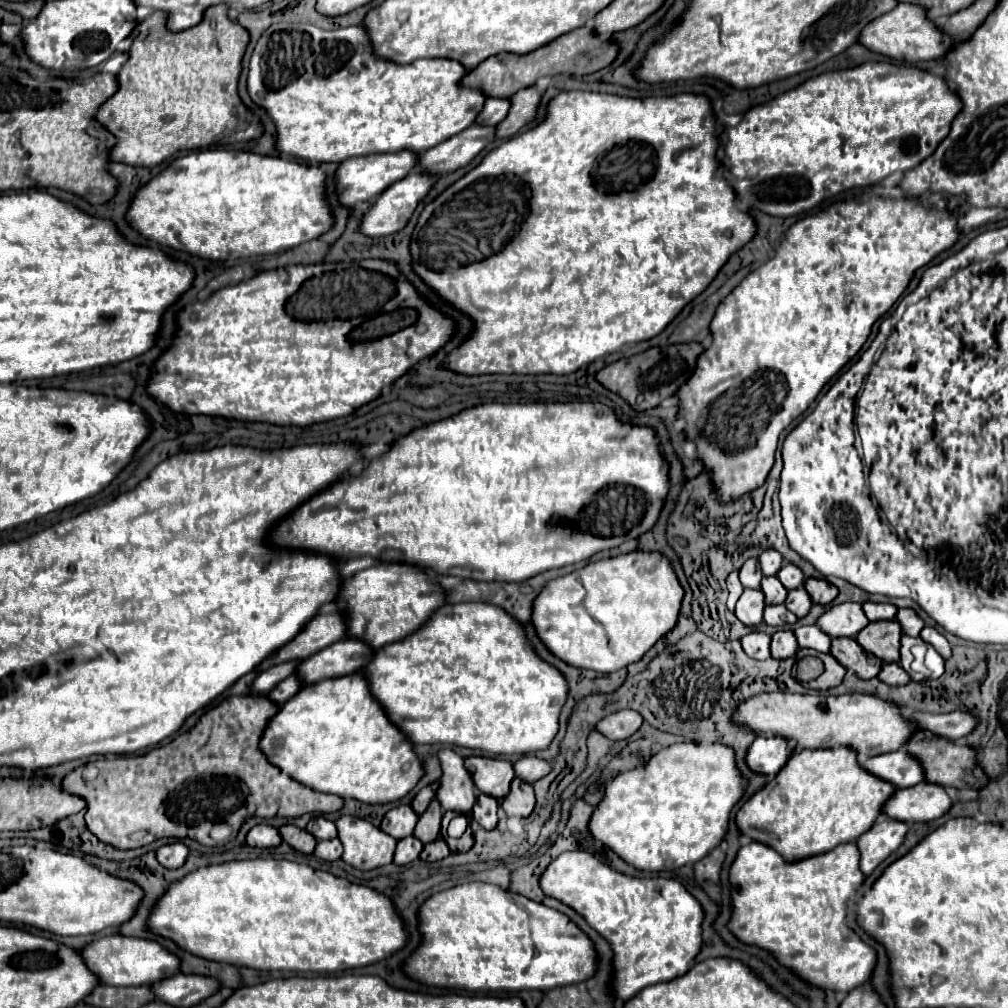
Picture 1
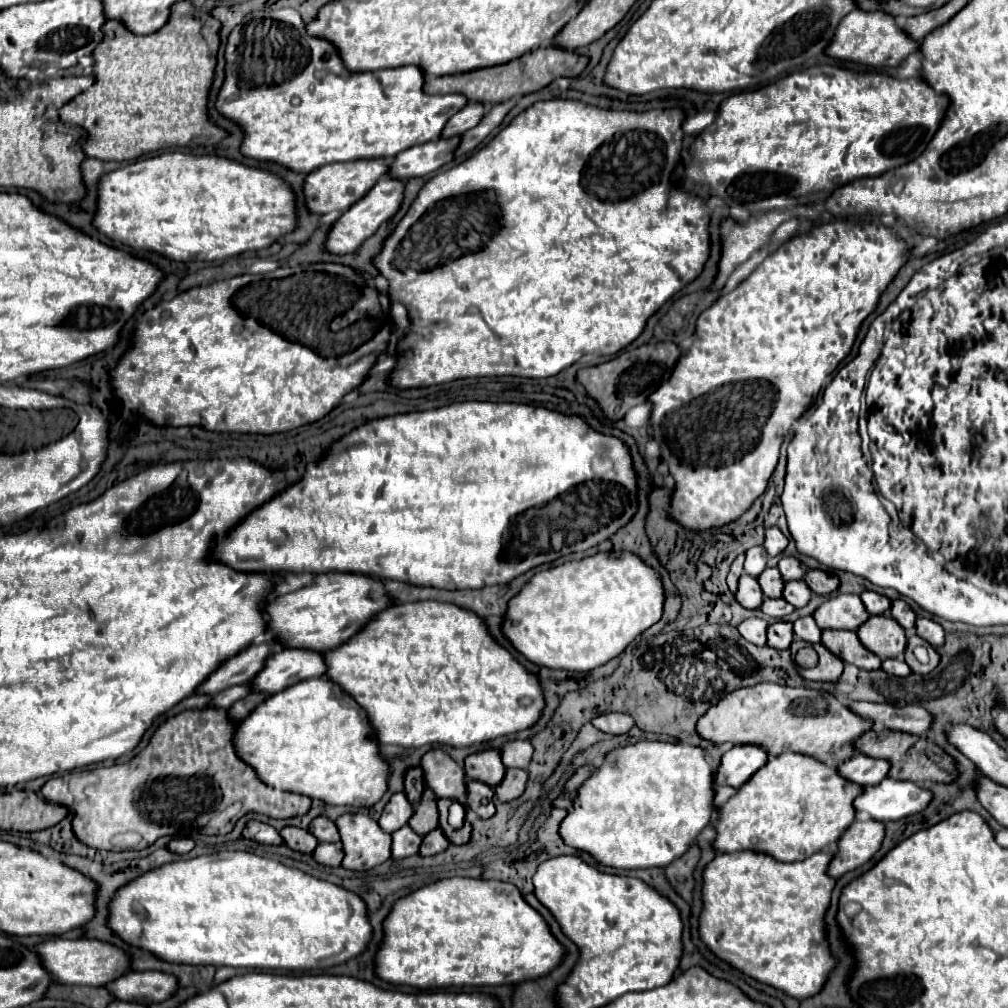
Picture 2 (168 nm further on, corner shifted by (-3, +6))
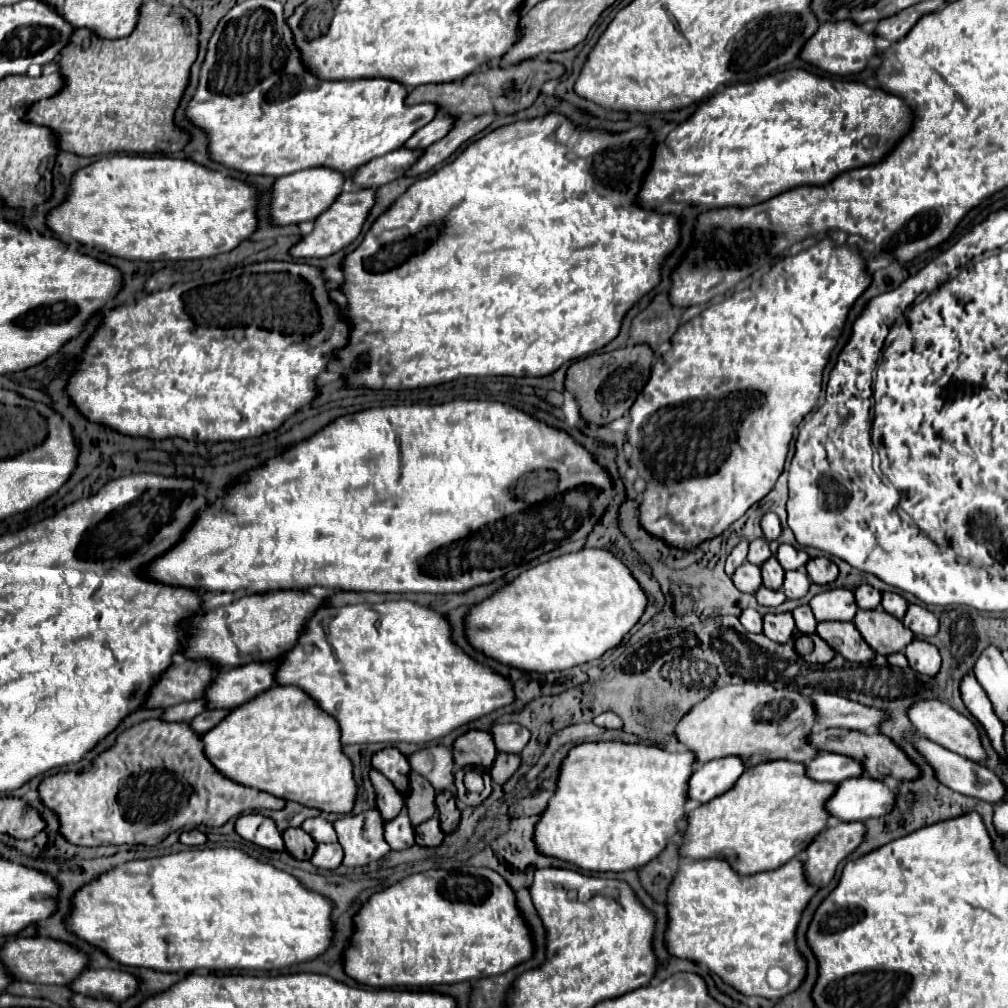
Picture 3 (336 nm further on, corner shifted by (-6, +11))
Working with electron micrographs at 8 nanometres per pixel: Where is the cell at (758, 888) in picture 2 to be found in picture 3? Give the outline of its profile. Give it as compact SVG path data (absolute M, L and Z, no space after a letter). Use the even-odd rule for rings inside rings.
M718 858L680 864L668 888L668 950L678 958L704 962L726 984L732 984L746 996L780 1000L806 978L808 964L798 952L796 928L818 890L808 880L800 858L776 870L750 876L738 874L730 862Z

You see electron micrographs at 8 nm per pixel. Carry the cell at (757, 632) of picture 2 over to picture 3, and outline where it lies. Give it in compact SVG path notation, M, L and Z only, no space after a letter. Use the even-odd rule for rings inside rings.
M744 610L742 616L740 616L740 622L742 626L752 632L752 634L762 634L762 626L764 626L764 620L762 616L756 612L756 610Z

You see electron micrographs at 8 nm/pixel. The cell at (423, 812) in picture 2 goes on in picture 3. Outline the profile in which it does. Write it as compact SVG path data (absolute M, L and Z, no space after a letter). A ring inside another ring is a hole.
M416 772L410 774L410 786L412 792L406 798L406 810L412 826L418 826L436 814L436 790L424 776Z

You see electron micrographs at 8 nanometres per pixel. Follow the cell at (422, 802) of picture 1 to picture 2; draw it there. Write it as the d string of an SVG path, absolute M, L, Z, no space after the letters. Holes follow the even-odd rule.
M411 767L405 773L405 795L409 799L411 805L417 805L417 799L421 799L421 791L423 791L423 771L419 767Z

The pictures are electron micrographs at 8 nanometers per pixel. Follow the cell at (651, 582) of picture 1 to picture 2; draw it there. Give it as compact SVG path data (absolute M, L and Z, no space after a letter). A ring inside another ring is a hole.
M613 551L607 555L597 553L581 561L567 561L563 565L533 575L533 579L525 583L523 589L509 601L501 631L505 639L527 661L539 667L565 671L591 671L617 657L625 649L625 645L629 645L639 633L657 623L661 615L663 615L663 585L657 571L641 563L637 555L629 555L629 551Z

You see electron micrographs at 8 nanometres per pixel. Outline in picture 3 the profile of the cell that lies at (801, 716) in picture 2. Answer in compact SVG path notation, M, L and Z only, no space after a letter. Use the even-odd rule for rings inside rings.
M744 682L714 690L708 698L696 704L678 722L676 736L696 754L696 762L700 764L730 754L746 758L750 766L780 758L808 764L820 754L810 746L814 724L816 714L812 714L812 702L808 696L790 688L774 688L768 682Z

